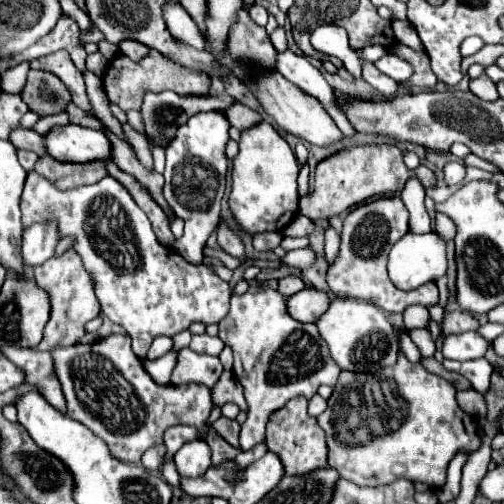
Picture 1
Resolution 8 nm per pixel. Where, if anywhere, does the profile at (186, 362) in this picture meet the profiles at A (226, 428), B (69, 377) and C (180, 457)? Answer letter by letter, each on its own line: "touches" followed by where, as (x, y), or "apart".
A: apart
B: touches (190, 383)
C: apart

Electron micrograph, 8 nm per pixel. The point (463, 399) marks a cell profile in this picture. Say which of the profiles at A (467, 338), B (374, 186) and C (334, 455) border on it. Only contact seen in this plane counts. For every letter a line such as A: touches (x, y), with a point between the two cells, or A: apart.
A: apart
B: apart
C: touches (462, 409)

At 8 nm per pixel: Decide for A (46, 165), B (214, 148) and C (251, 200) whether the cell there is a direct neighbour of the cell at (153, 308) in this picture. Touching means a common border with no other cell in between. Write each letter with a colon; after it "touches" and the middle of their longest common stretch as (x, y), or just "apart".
A: touches (66, 189)
B: touches (184, 257)
C: apart

